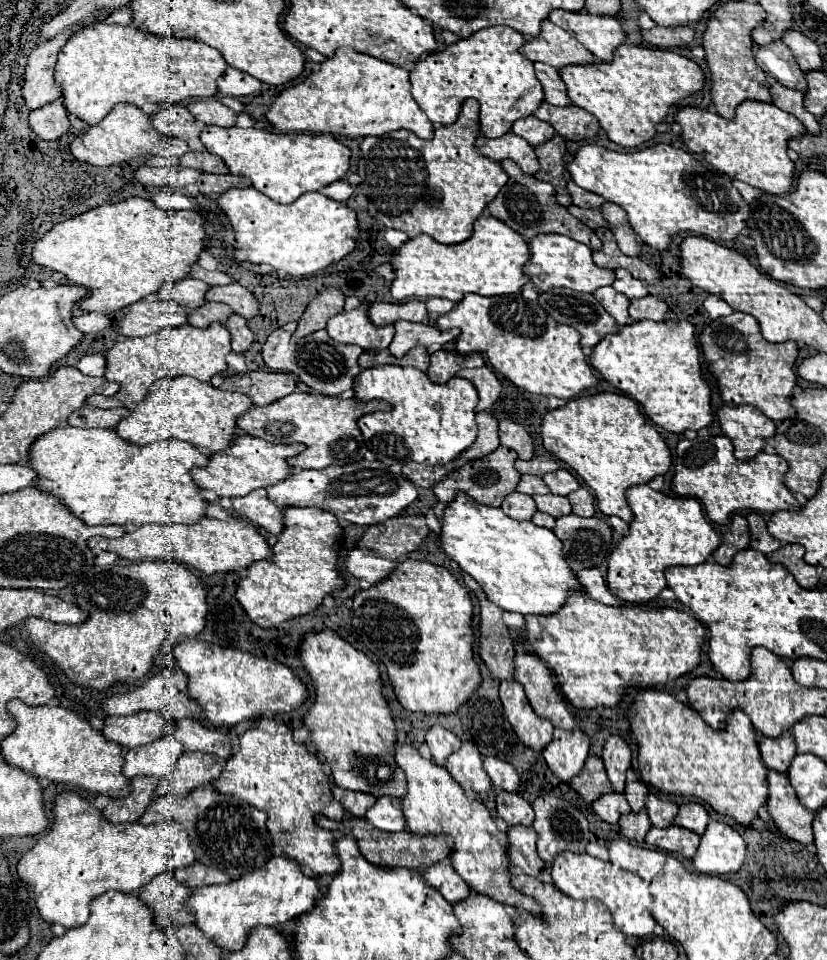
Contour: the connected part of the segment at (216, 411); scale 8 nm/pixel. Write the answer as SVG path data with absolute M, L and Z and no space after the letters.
M190 376L164 378L150 386L148 396L114 430L122 440L136 446L178 438L190 442L202 454L214 454L228 448L236 434L236 418L250 408L252 400L240 392L222 392Z

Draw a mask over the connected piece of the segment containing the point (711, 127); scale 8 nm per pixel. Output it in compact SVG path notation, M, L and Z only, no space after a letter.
M742 102L734 118L722 118L716 112L680 106L674 120L682 128L682 142L694 154L700 154L708 164L738 178L768 194L784 194L792 186L794 162L786 154L786 142L792 136L804 134L804 126L788 112L770 102Z

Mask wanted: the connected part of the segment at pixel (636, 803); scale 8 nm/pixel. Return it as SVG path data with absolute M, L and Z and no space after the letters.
M632 774L632 780L630 782L626 780L624 796L626 796L626 800L634 812L640 812L644 808L646 794L648 794L648 786L644 782L640 782L638 778L634 778L634 774Z

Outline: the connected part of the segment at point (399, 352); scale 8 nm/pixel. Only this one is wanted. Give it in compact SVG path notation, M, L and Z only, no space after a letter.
M396 322L394 324L394 340L392 344L388 346L388 350L396 356L396 358L402 358L410 348L414 346L432 346L432 344L446 344L446 342L452 342L456 336L458 336L458 330L438 330L430 324L414 324L414 322Z

